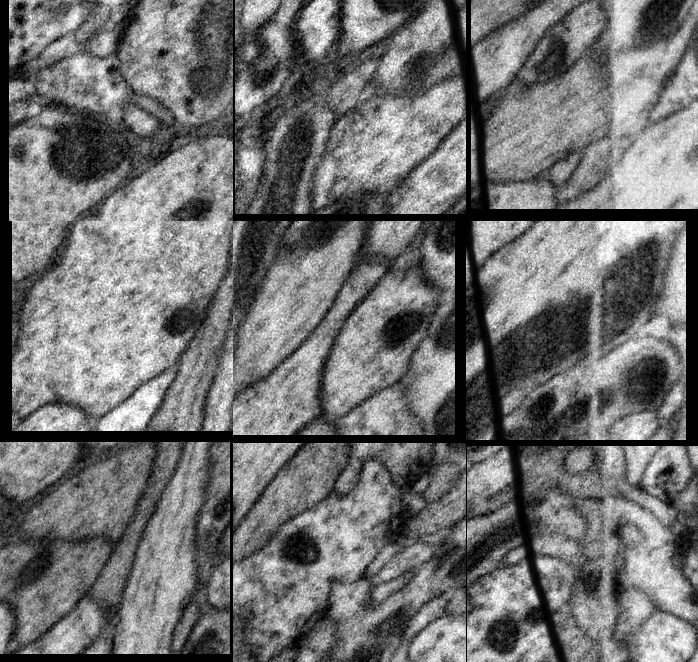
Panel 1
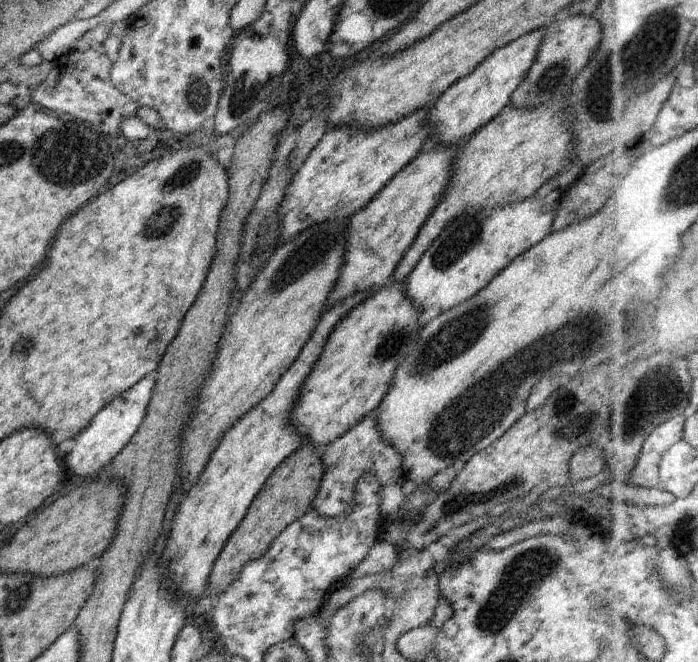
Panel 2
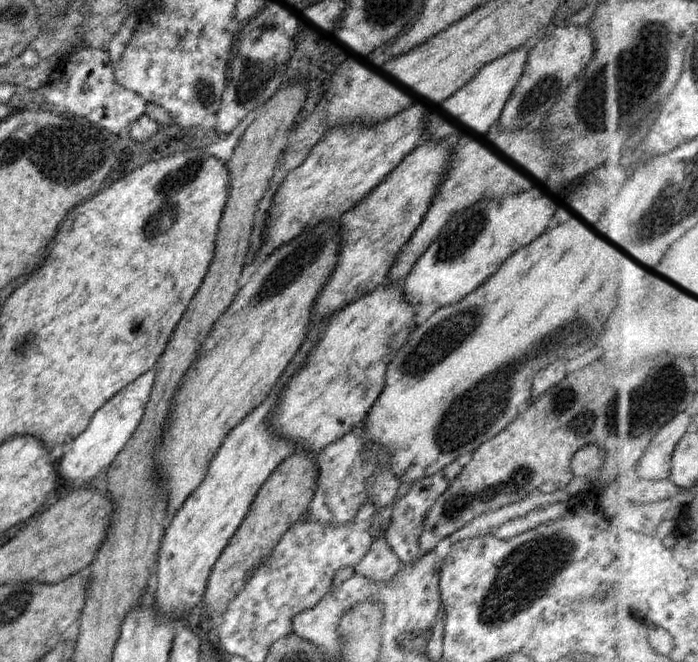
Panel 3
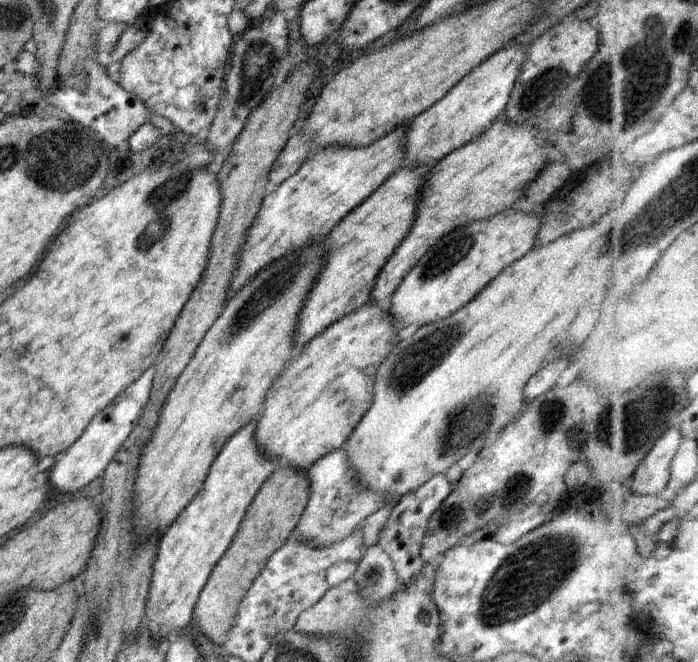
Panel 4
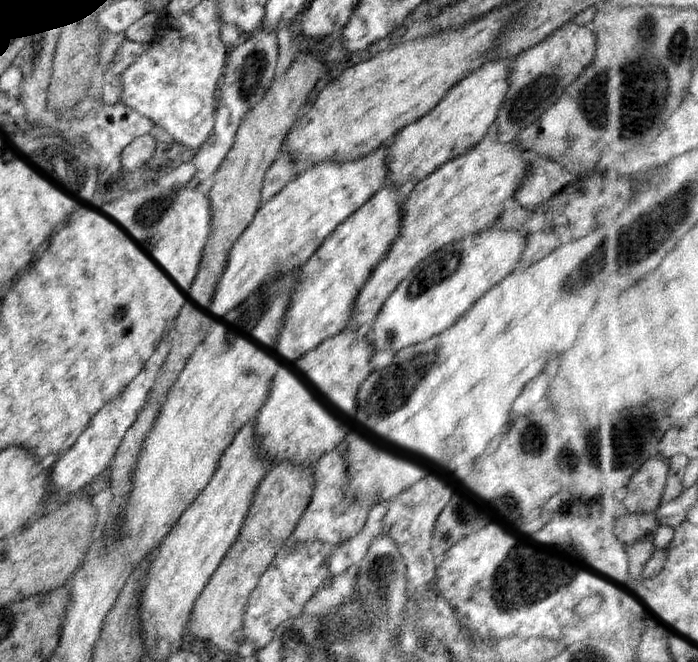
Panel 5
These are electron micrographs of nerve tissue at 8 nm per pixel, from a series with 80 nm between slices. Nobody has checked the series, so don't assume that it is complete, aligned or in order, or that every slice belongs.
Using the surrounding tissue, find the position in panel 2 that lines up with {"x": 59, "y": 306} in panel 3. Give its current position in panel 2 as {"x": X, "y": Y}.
{"x": 56, "y": 311}

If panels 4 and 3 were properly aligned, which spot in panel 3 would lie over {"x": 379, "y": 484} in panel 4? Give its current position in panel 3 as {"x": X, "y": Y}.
{"x": 382, "y": 480}

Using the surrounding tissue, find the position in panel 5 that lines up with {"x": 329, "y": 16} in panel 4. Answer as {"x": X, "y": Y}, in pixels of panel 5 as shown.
{"x": 325, "y": 22}

